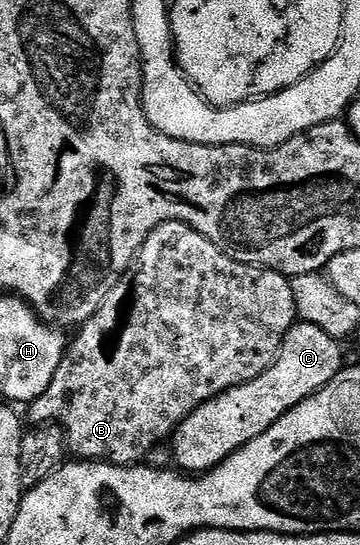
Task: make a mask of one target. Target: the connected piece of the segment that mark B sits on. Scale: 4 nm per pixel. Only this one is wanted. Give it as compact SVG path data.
M163 222L149 232L147 239L135 253L135 259L131 261L130 268L120 276L115 287L107 293L101 308L97 308L92 318L78 327L76 334L79 335L70 339L67 354L61 360L61 366L57 368L53 380L49 380L49 388L45 388L45 392L41 392L41 396L37 396L37 400L30 403L32 423L58 426L63 432L63 437L67 439L68 451L72 455L75 453L76 459L88 462L112 462L115 466L133 466L142 463L146 459L143 457L158 442L166 443L174 435L175 429L201 404L205 404L213 396L237 384L245 384L261 376L261 372L269 369L275 363L275 358L283 346L289 328L294 326L296 321L293 288L291 279L287 275L241 264L225 252L221 252L221 248L217 248L209 239L191 230L185 224Z

